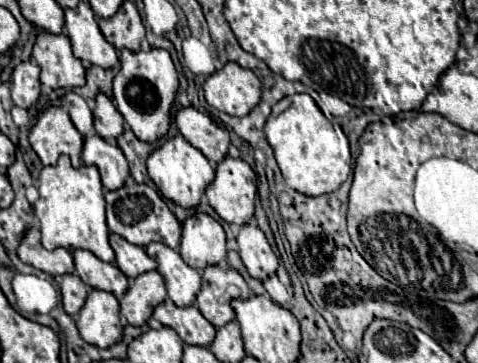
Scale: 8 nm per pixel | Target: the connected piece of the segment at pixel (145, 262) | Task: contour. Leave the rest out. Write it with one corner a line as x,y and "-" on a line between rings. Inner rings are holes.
109,234
109,242
111,242
111,246
117,254
117,266
127,278
135,278
143,272
149,272
149,270
157,268
155,260
151,260
145,254
145,248
123,240
119,234

